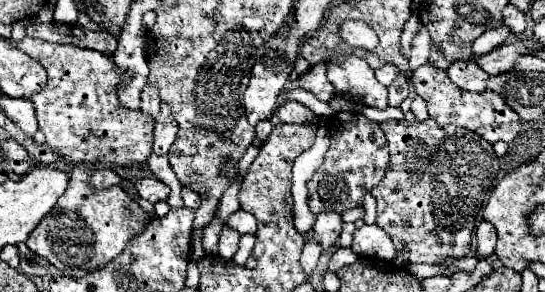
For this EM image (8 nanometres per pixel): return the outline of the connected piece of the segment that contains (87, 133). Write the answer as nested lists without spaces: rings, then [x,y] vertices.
[[[24,37],[16,47],[36,59],[48,73],[44,89],[32,97],[48,147],[62,153],[66,163],[98,163],[98,157],[114,165],[146,163],[152,153],[154,119],[142,109],[124,107],[116,95],[120,85],[128,85],[132,73],[120,71],[110,57],[90,49],[48,43],[34,37]]]

